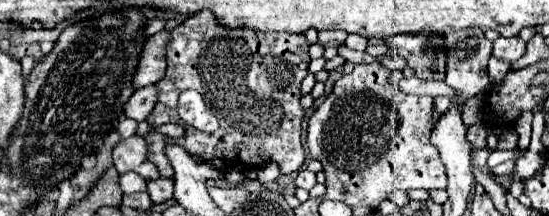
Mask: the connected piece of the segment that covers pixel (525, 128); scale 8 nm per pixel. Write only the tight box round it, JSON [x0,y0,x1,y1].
[515,111,533,148]

